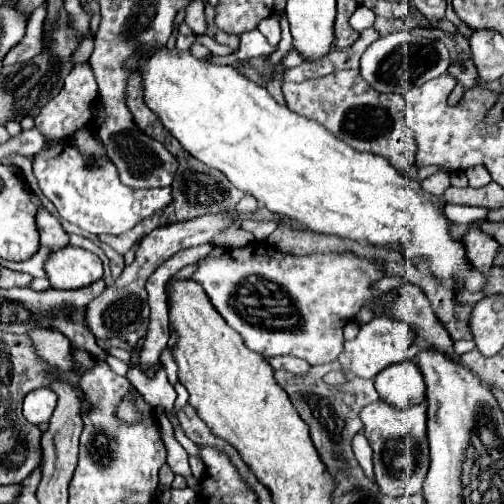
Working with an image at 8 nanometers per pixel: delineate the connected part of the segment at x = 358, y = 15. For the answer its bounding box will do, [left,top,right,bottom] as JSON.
[351,6,375,32]

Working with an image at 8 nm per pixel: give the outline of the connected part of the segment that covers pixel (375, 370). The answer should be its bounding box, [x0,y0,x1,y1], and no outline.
[339,316,415,378]

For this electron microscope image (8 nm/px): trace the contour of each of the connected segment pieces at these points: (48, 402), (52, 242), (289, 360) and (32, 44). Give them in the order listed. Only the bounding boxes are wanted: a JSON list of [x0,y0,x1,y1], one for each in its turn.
[[23,388,57,424],[37,210,69,250],[269,356,311,374],[5,2,47,64]]

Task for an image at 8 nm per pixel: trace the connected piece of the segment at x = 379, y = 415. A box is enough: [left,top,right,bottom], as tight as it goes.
[359,400,429,496]

